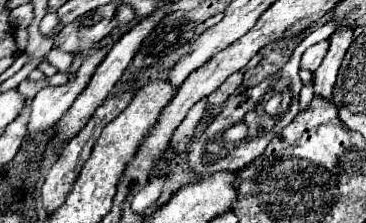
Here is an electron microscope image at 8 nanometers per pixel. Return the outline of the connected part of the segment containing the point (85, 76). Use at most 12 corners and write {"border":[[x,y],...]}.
{"border":[[108,50],[82,60],[78,76],[34,96],[28,136],[62,118]]}

